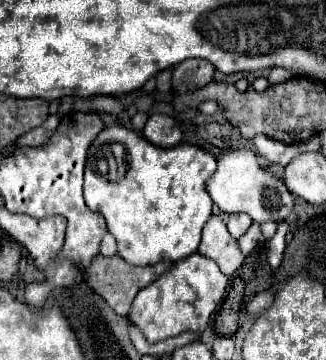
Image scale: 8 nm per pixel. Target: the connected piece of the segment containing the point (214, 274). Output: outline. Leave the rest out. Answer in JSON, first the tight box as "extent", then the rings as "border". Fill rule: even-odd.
{"extent":[126,252,228,344],"border":[[[196,252],[176,262],[170,272],[162,274],[150,286],[142,288],[134,298],[126,320],[130,326],[136,326],[150,344],[156,344],[170,336],[178,336],[182,332],[202,334],[204,328],[210,324],[214,312],[218,310],[220,302],[224,300],[226,286],[228,278],[220,272],[218,264]]]}

